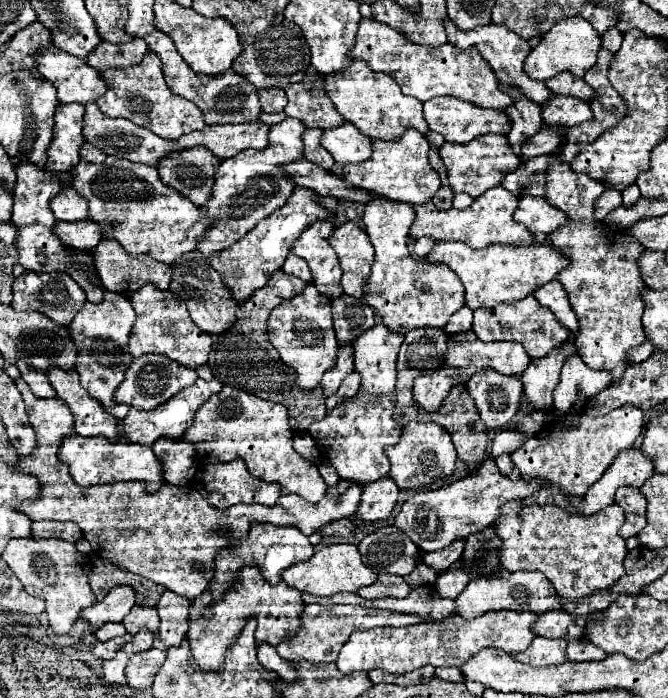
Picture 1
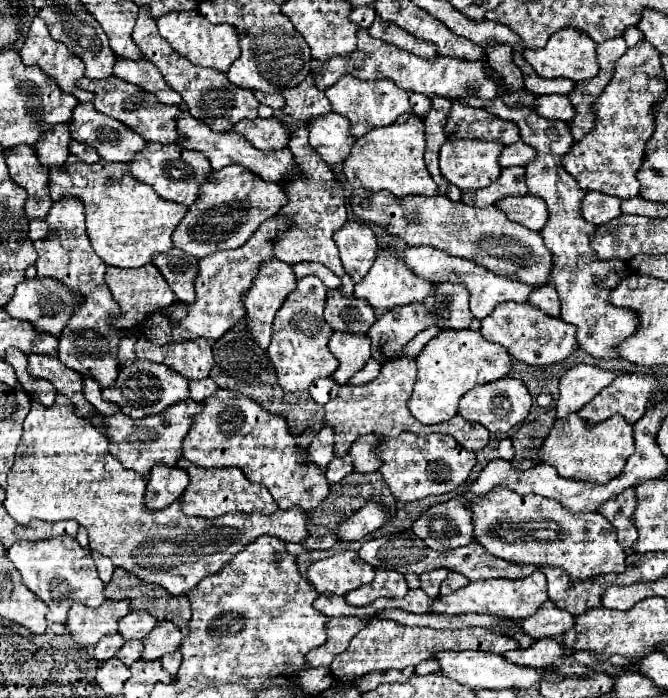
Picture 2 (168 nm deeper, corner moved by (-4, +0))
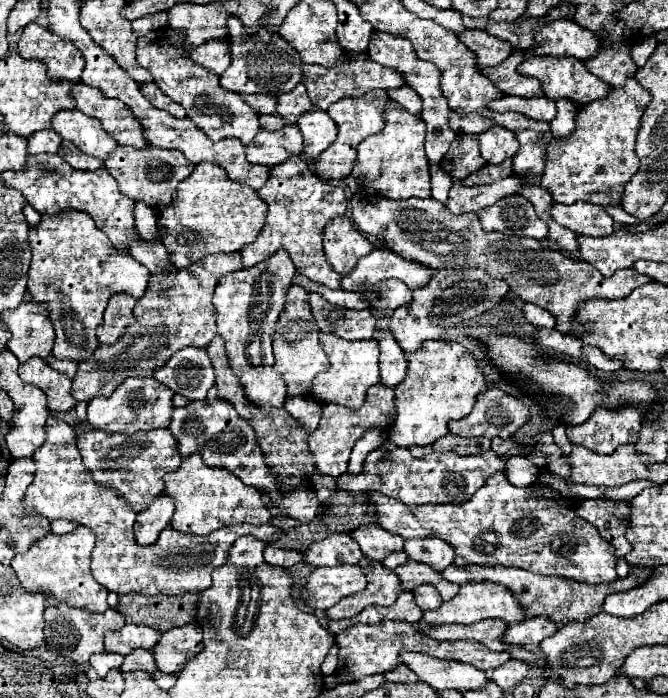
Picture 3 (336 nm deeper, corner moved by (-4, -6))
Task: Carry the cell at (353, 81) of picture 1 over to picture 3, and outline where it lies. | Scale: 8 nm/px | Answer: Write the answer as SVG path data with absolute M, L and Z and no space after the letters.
M370 90L368 94L360 98L344 98L328 108L330 118L338 126L338 136L336 140L314 160L314 172L320 180L344 180L354 166L356 160L356 148L358 144L372 136L378 134L384 128L384 106L390 102L386 90Z

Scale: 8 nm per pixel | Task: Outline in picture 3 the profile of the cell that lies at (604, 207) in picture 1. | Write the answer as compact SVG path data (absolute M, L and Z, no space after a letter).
M574 202L572 206L554 204L550 216L564 228L584 236L608 236L614 232L614 220L606 214L604 206L590 202Z

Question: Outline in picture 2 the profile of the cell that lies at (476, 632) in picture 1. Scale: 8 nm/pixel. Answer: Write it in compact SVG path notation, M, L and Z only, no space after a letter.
M374 618L368 622L364 630L360 630L350 646L338 654L330 666L332 674L338 680L358 680L366 672L372 670L390 670L390 668L406 668L418 666L422 662L434 660L436 652L446 650L484 650L494 654L504 654L508 650L516 650L520 644L512 640L512 636L504 636L504 632L492 632L492 628L462 628L462 630L434 630L434 628L408 628L392 620Z

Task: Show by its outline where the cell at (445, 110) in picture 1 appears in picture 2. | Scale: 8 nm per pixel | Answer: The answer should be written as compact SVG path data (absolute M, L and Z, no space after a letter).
M452 100L452 112L448 114L448 124L444 124L444 134L448 140L500 140L506 146L520 140L516 124L490 114L486 108L464 106L460 100Z

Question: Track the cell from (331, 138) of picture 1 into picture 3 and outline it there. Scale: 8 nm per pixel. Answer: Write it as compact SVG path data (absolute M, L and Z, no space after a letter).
M312 108L308 114L302 114L296 122L304 136L304 158L316 158L320 156L338 134L336 122L320 108Z

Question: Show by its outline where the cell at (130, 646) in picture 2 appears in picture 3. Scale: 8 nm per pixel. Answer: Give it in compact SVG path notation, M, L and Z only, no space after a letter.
M134 650L132 654L124 656L122 672L134 672L134 670L144 670L150 676L154 676L158 670L156 670L156 660L152 658L152 652L148 652L148 650Z

